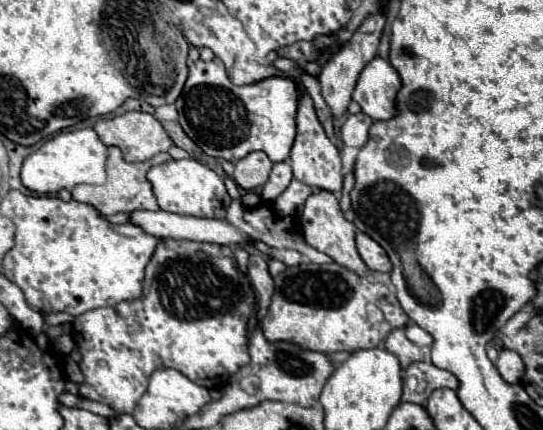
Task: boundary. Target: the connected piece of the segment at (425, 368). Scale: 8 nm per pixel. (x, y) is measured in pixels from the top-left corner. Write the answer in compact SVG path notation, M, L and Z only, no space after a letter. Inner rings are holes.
M416 362L410 368L404 370L404 396L402 402L412 402L412 404L424 404L428 396L438 390L438 388L458 388L458 380L454 374L436 368L434 364L428 362ZM408 378L416 378L418 386L416 390L408 388Z

